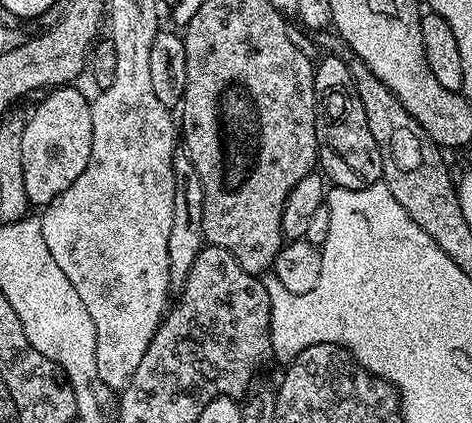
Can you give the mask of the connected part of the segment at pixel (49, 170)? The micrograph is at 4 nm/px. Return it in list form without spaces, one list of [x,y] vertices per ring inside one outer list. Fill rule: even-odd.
[[[67,84],[51,89],[50,94],[34,110],[34,115],[26,118],[26,127],[22,133],[24,148],[24,192],[28,192],[31,207],[45,208],[52,200],[56,200],[84,172],[88,164],[88,156],[92,156],[92,116],[90,115],[89,97],[85,98],[80,91]]]

